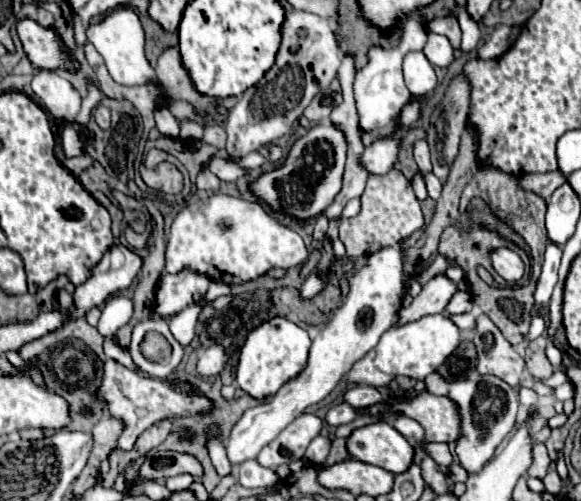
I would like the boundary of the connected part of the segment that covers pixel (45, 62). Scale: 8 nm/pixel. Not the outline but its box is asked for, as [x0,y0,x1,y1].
[18,18,80,72]

